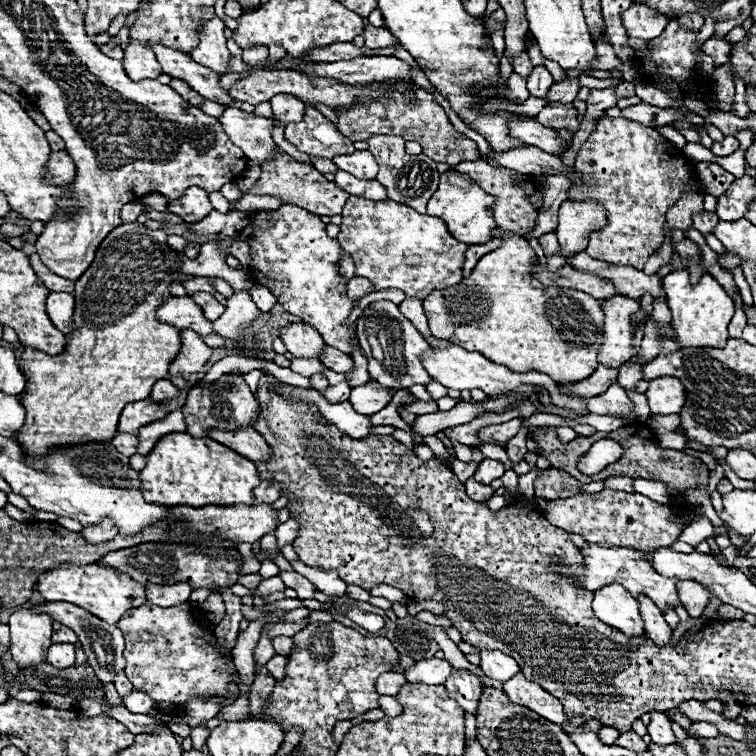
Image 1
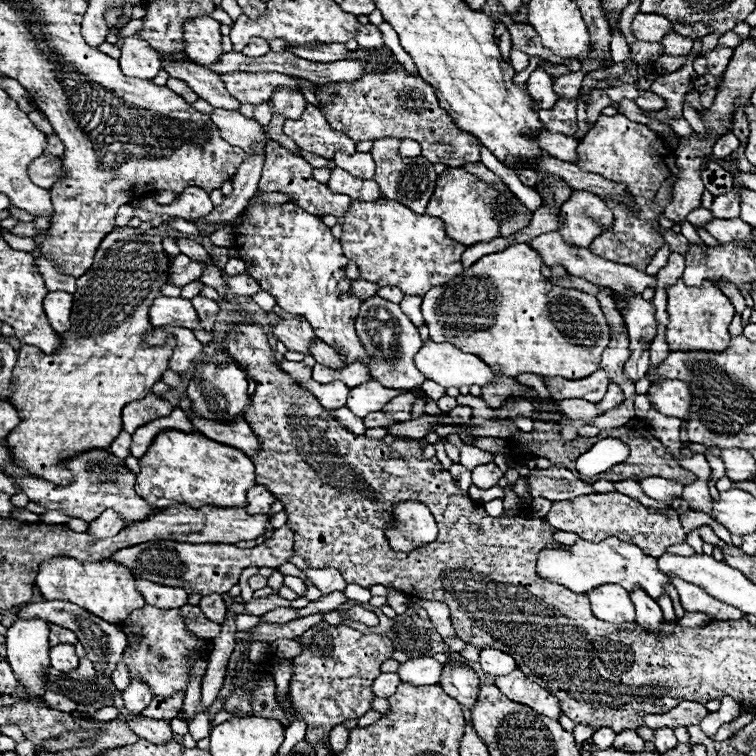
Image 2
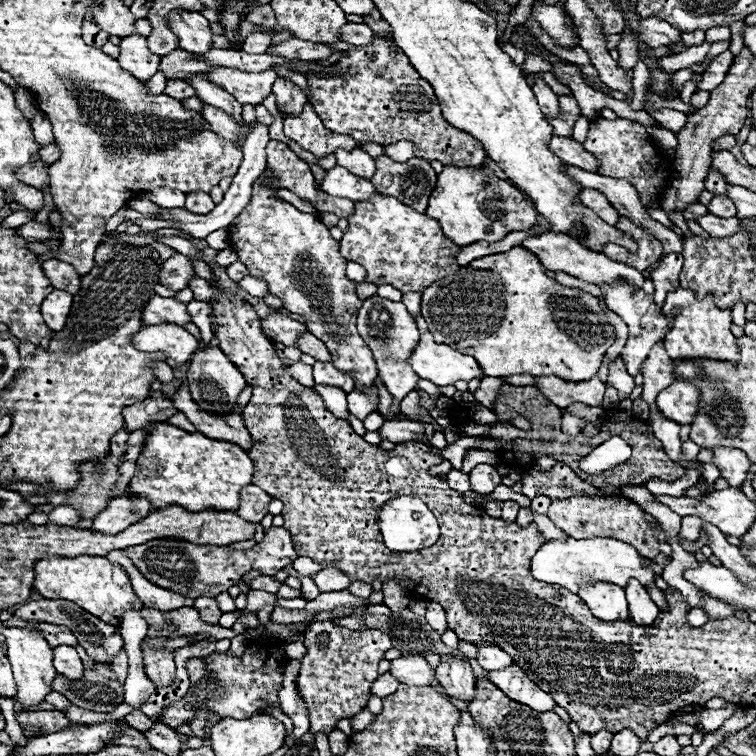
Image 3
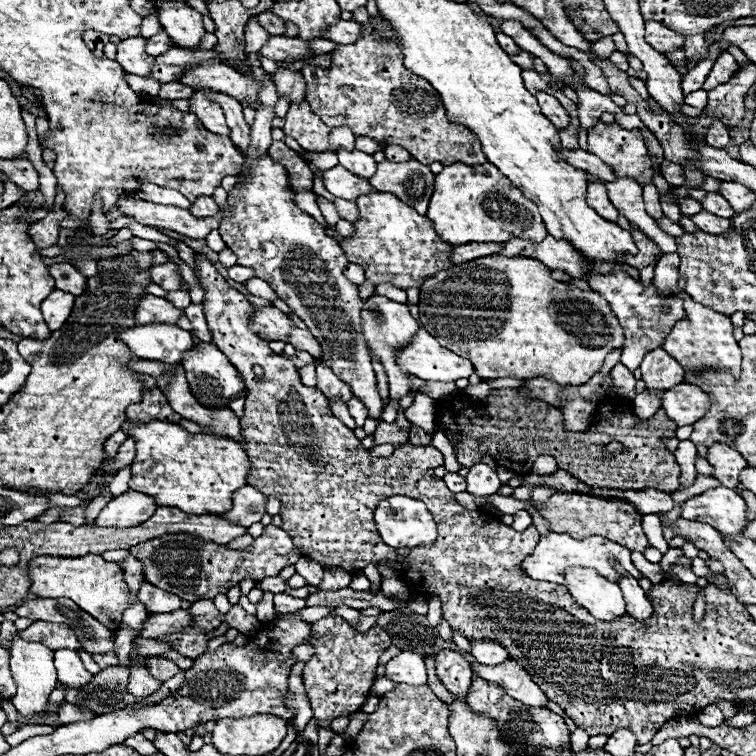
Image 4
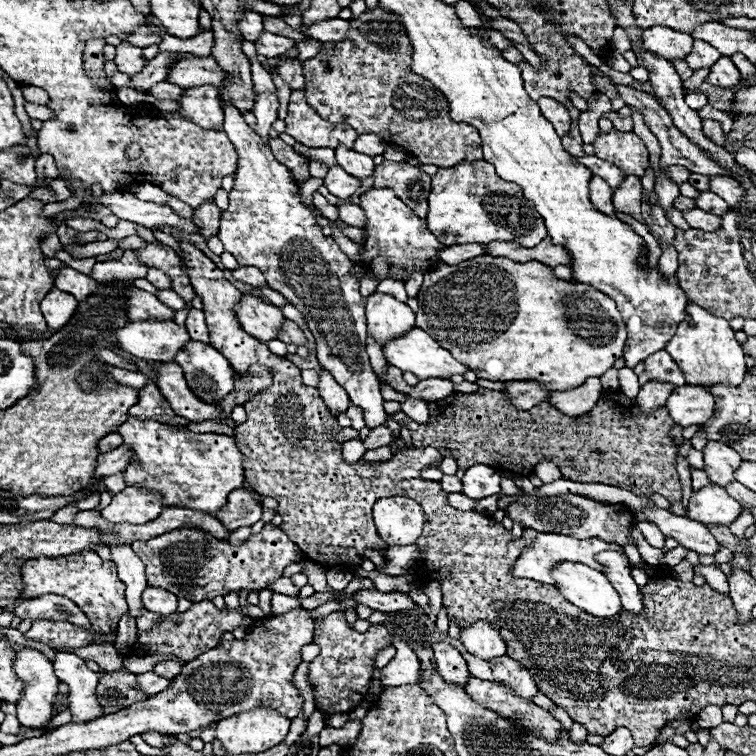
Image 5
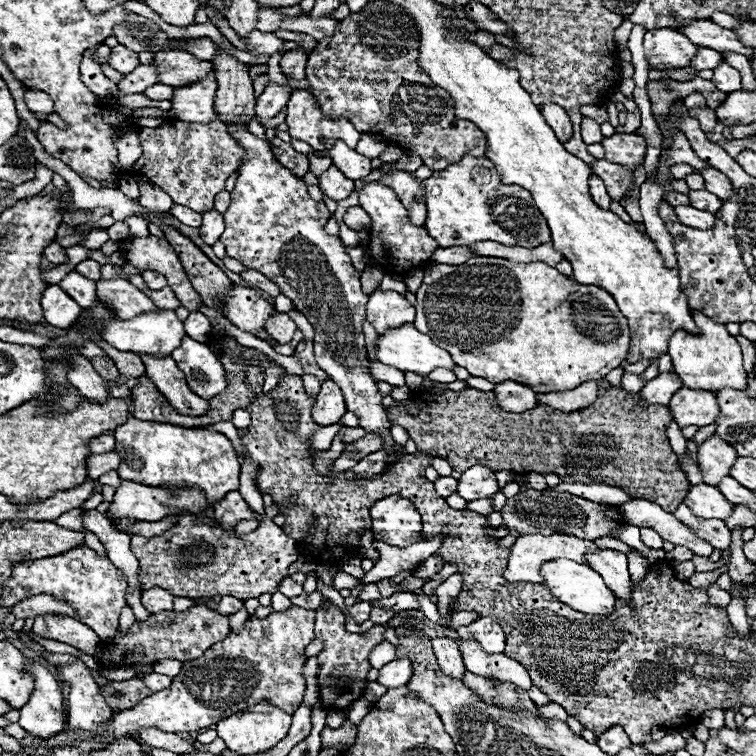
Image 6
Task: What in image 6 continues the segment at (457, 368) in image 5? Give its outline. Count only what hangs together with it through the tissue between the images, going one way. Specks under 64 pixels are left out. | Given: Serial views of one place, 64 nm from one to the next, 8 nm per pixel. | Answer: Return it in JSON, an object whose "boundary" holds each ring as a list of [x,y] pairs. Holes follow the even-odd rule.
{"boundary":[[[414,324],[388,328],[376,340],[376,360],[394,366],[402,372],[430,374],[434,368],[452,370],[456,364],[450,354],[436,346],[426,334],[418,332]]]}

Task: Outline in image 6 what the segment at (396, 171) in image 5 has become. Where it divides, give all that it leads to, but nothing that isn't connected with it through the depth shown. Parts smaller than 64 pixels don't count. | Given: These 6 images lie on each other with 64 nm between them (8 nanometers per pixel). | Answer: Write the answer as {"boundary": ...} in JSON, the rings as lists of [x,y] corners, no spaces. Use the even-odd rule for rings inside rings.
{"boundary":[[[388,172],[378,182],[384,182],[384,186],[388,186],[396,192],[400,202],[410,212],[408,218],[414,226],[424,226],[426,206],[424,206],[424,186],[422,186],[422,182],[414,180],[410,172]]]}

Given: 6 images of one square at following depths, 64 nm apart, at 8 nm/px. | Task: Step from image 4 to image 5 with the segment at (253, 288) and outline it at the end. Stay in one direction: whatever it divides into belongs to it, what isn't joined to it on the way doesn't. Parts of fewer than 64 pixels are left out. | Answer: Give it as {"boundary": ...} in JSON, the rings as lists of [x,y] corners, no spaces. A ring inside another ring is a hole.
{"boundary":[[[262,288],[260,292],[262,292],[274,306],[278,306],[278,308],[284,308],[284,306],[288,304],[288,300],[286,300],[280,292],[276,292],[276,290],[272,290],[272,288]]]}

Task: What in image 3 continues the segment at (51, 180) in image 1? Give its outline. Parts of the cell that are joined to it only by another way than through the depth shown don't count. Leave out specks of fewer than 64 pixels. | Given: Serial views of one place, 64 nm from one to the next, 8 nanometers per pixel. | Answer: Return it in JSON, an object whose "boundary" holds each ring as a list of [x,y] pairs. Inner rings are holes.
{"boundary":[[[42,160],[38,162],[28,162],[24,166],[20,166],[16,170],[16,178],[28,186],[34,188],[44,188],[46,180],[48,180],[48,164],[44,164]]]}

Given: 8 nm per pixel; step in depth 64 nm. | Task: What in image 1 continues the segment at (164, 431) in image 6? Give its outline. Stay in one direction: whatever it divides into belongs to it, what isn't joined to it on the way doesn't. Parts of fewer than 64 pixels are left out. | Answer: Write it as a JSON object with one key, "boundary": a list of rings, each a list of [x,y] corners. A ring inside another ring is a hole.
{"boundary":[[[170,432],[162,436],[152,452],[146,456],[146,466],[140,470],[140,490],[144,498],[152,504],[160,506],[192,506],[202,508],[208,504],[214,506],[232,506],[232,504],[252,504],[252,490],[260,484],[256,466],[252,460],[240,456],[238,452],[210,440],[210,438],[194,438],[186,432]]]}

